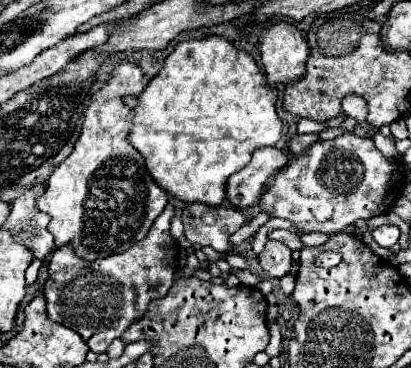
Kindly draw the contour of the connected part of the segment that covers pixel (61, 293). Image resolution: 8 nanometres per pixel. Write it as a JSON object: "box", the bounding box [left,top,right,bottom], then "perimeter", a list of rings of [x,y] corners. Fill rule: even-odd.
{"box":[43,203,179,351],"perimeter":[[[169,203],[141,243],[113,257],[89,263],[79,259],[71,245],[55,249],[49,261],[49,279],[43,289],[47,315],[53,321],[77,331],[91,351],[107,351],[109,343],[123,335],[123,329],[145,315],[149,301],[163,297],[173,285],[179,259],[179,247],[169,235],[173,211],[173,205]]]}

